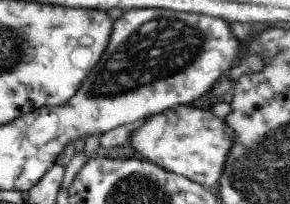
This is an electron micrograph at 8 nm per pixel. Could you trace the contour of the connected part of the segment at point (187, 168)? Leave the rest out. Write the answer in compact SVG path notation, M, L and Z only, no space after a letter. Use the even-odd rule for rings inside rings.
M191 105L178 106L150 116L134 132L128 143L144 159L206 187L220 182L227 154L235 145L235 133L225 120L219 120L211 111Z

